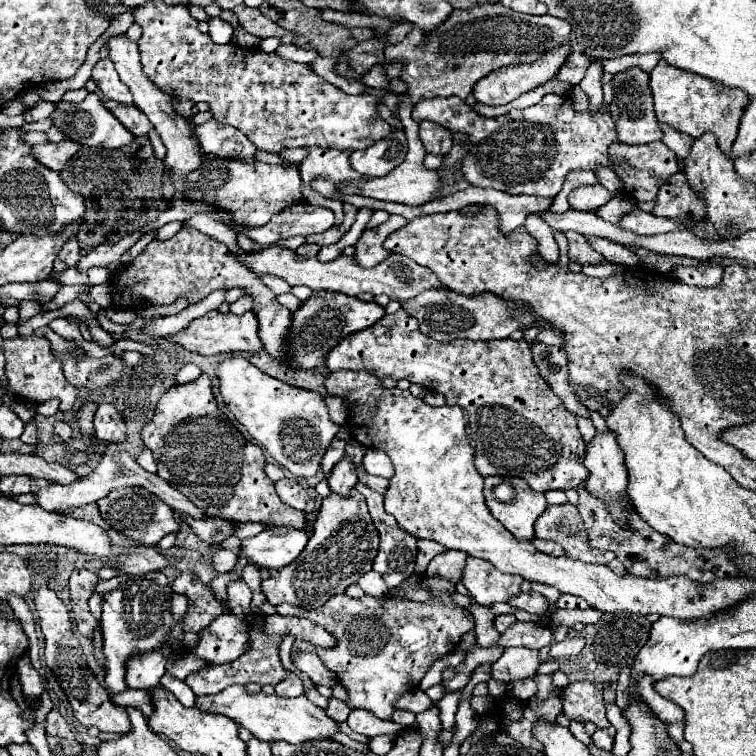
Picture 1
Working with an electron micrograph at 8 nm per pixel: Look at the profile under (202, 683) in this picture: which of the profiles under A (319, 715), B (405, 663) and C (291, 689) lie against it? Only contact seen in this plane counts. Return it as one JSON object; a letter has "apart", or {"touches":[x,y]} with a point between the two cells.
{"A":{"touches":[221,691]},"B":{"touches":[316,624]},"C":{"touches":[282,679]}}

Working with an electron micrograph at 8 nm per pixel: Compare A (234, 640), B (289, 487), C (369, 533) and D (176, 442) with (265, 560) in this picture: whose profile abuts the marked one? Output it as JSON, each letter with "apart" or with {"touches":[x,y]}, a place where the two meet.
{"A":"apart","B":"apart","C":{"touches":[298,555]},"D":{"touches":[287,526]}}

